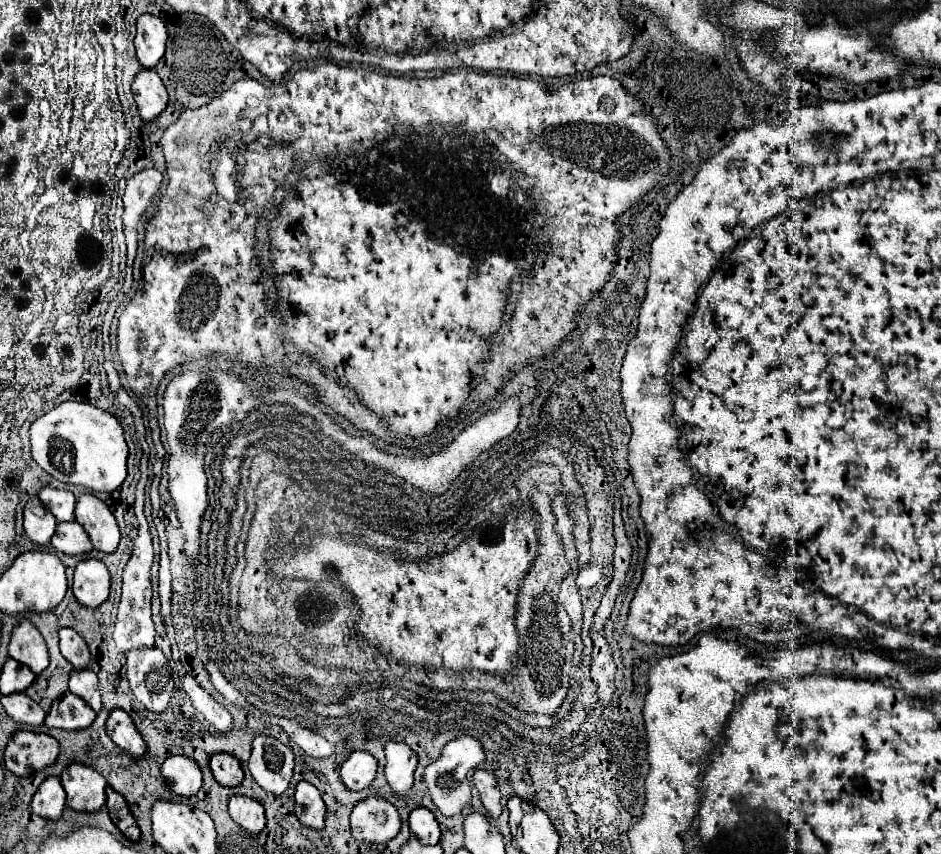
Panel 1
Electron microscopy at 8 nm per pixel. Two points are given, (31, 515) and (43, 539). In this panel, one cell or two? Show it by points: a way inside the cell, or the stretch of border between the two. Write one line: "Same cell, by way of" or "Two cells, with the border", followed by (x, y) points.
Same cell, by way of (32, 530)

